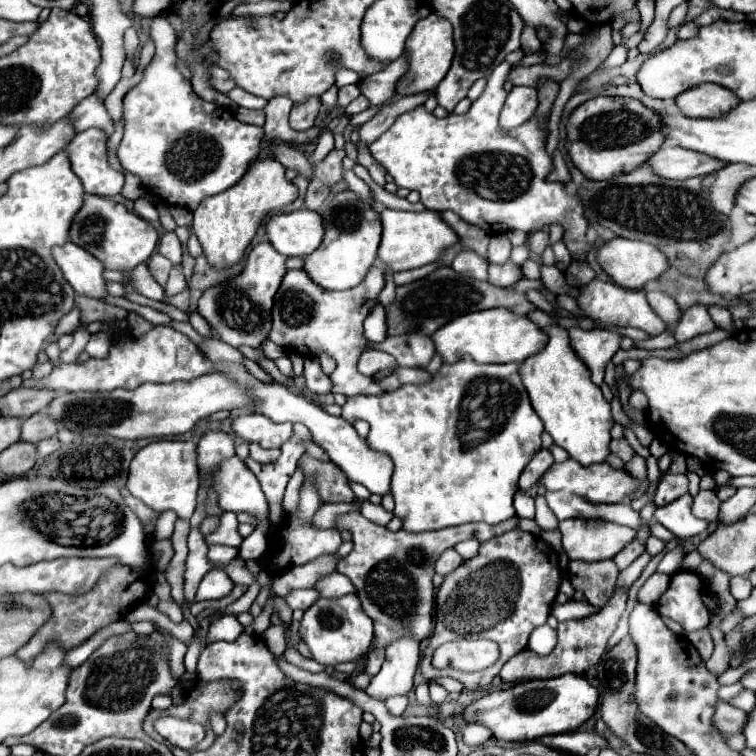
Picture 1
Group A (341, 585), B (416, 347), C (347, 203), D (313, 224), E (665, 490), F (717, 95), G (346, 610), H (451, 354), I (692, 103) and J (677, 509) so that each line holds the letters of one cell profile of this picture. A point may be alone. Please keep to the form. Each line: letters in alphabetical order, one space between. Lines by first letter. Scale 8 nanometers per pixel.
A
B
C
D
E
F I
G
H
J

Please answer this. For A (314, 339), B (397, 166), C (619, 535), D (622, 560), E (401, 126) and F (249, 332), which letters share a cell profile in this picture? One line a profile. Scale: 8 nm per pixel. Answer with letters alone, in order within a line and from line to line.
A
B E
C
D
F

